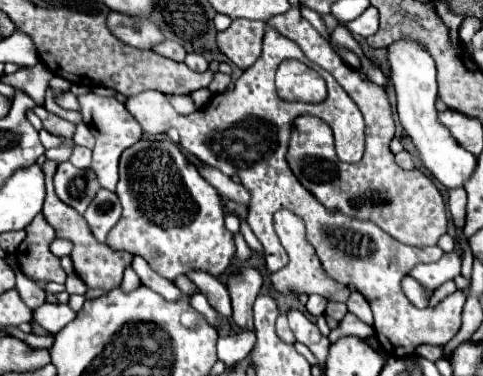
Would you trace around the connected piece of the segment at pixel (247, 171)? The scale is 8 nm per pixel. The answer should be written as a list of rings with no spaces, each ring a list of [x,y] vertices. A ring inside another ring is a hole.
[[[267,27],[263,39],[263,53],[257,59],[257,63],[243,71],[243,75],[237,79],[231,91],[217,93],[203,109],[197,109],[191,115],[179,115],[169,105],[169,99],[159,91],[145,91],[133,95],[127,99],[125,105],[131,111],[131,115],[139,121],[145,135],[163,135],[171,127],[175,127],[181,135],[181,147],[185,151],[195,155],[199,161],[217,167],[221,173],[237,175],[241,179],[243,187],[251,195],[247,207],[247,223],[265,247],[265,263],[271,273],[283,269],[289,263],[289,257],[273,229],[275,211],[289,209],[291,213],[303,219],[307,239],[313,245],[323,271],[337,283],[357,287],[369,299],[375,315],[375,337],[379,339],[381,349],[385,353],[389,353],[391,357],[407,357],[423,343],[445,345],[457,335],[461,327],[461,309],[465,301],[463,293],[457,291],[455,295],[445,297],[433,309],[417,309],[401,291],[401,279],[417,263],[437,261],[443,257],[443,251],[439,247],[403,245],[371,221],[353,219],[343,213],[325,209],[291,173],[285,155],[291,135],[291,121],[297,115],[315,115],[331,127],[335,135],[335,149],[339,151],[341,161],[359,161],[363,157],[365,127],[363,115],[353,103],[353,99],[343,91],[343,87],[333,79],[333,75],[329,75],[321,67],[315,67],[315,71],[321,73],[327,83],[327,97],[325,101],[317,103],[317,109],[309,109],[311,105],[307,103],[287,103],[279,99],[275,91],[275,71],[283,59],[297,59],[309,64],[309,67],[315,67],[293,41],[285,39],[283,35],[277,35],[277,31]]]

